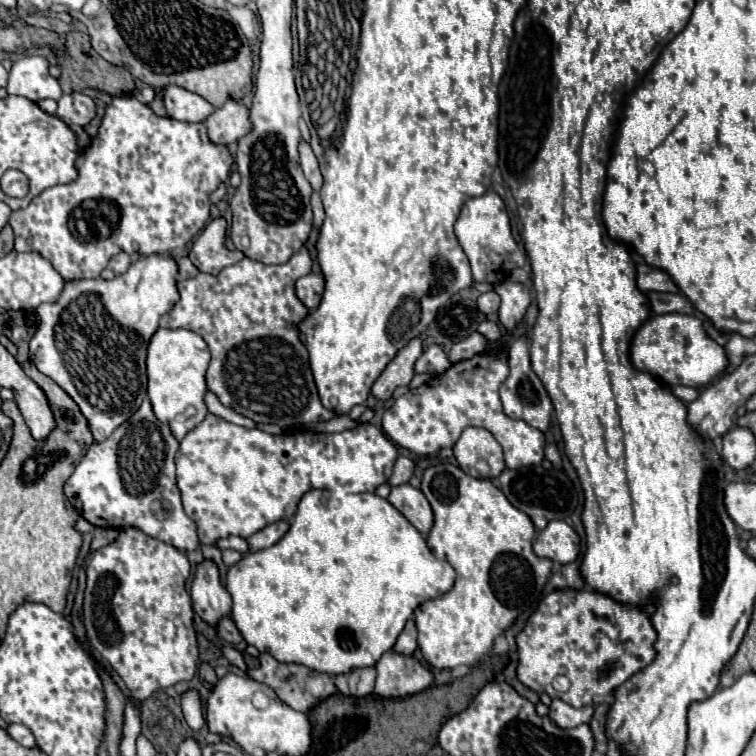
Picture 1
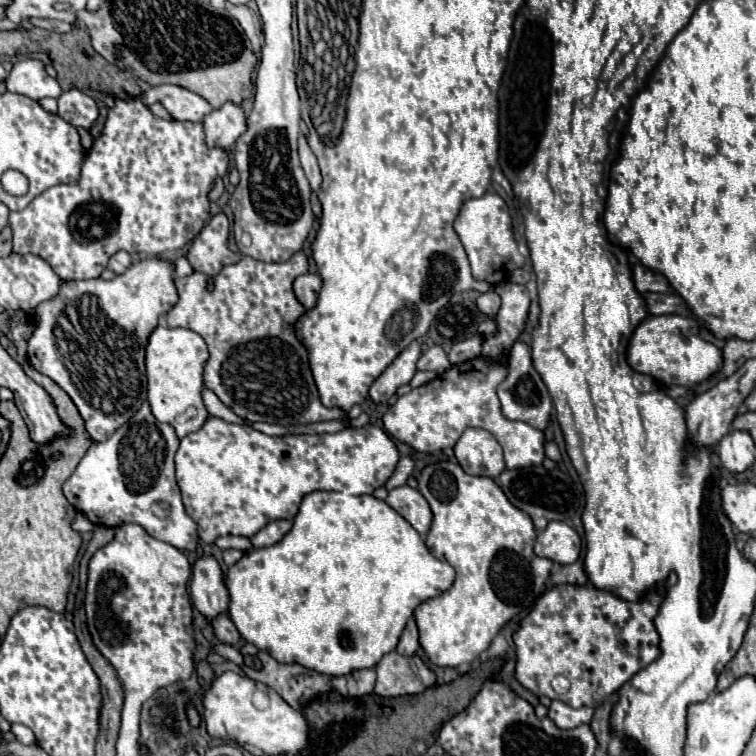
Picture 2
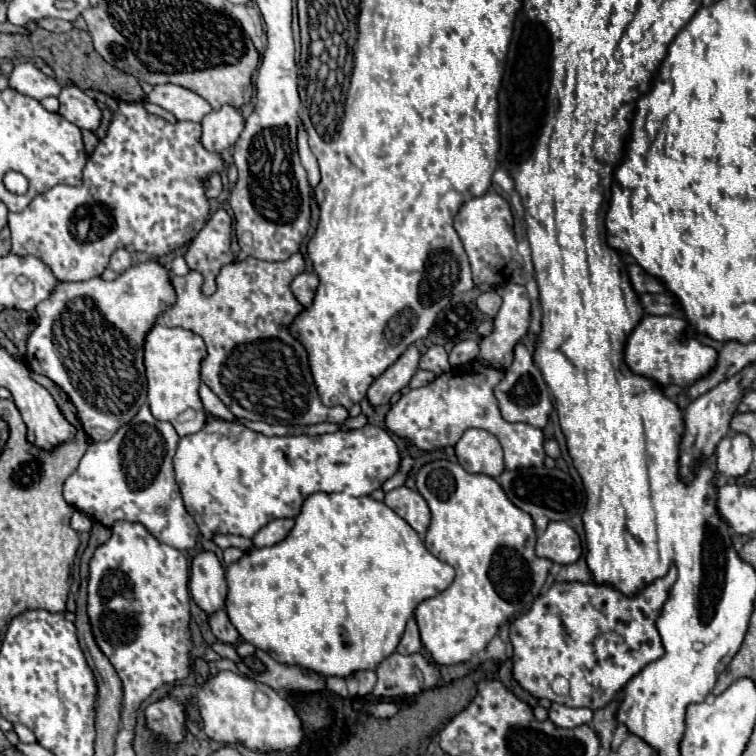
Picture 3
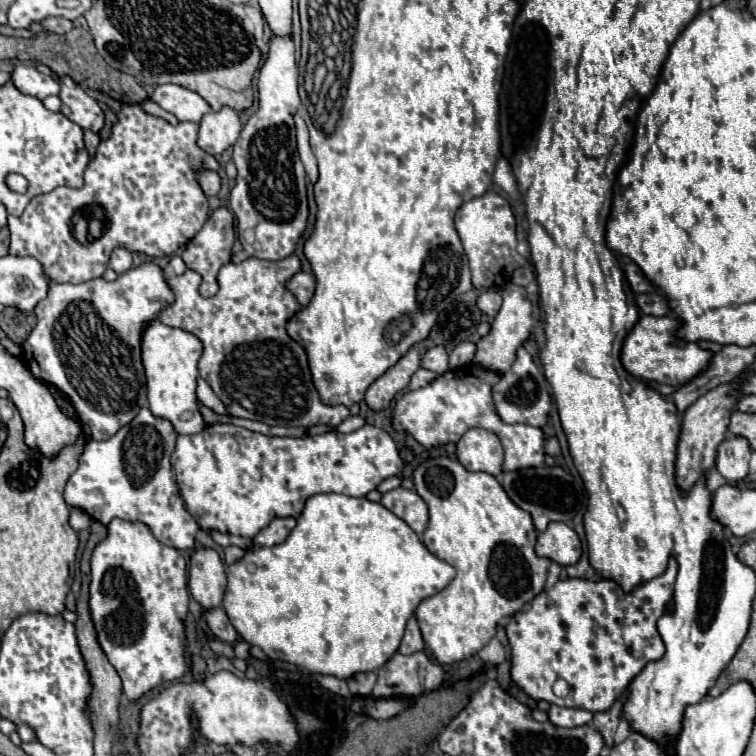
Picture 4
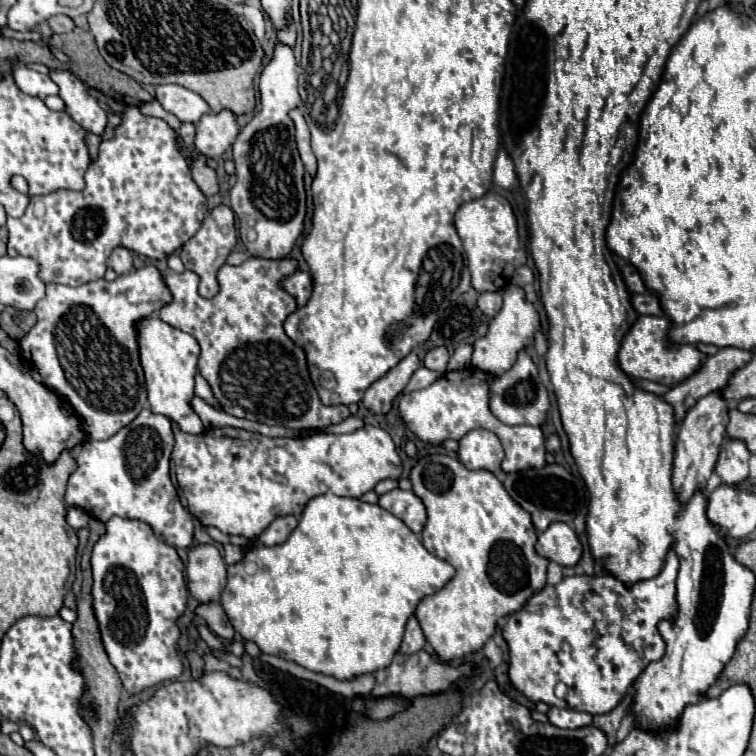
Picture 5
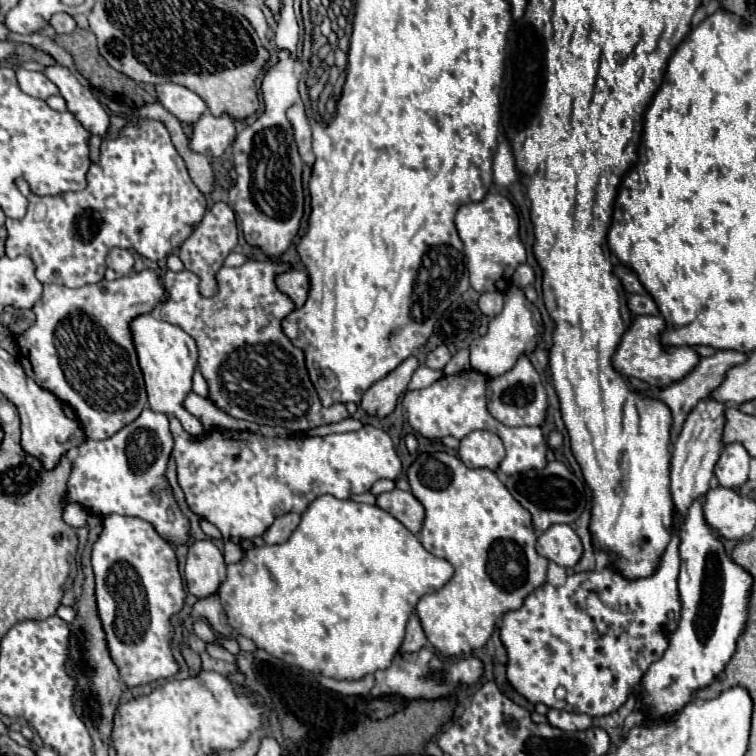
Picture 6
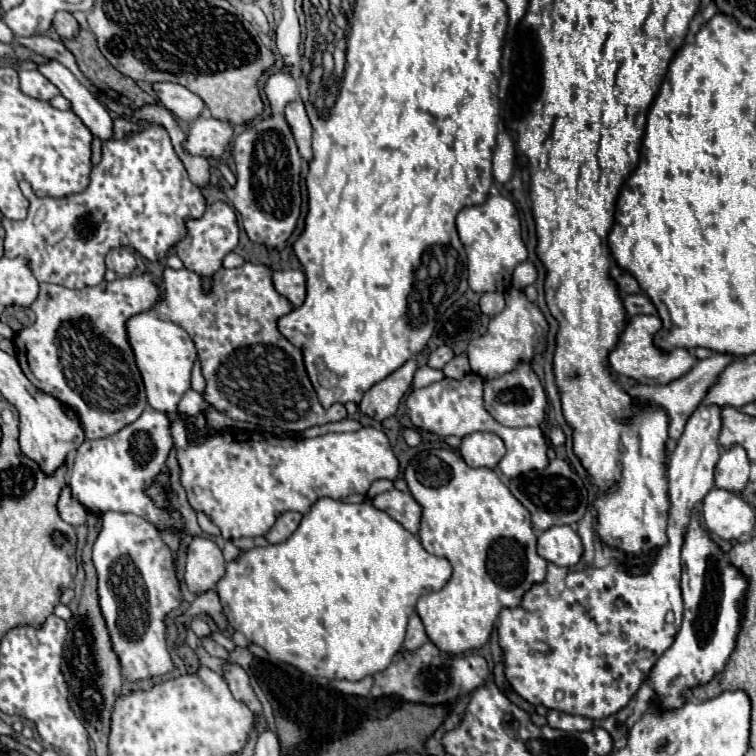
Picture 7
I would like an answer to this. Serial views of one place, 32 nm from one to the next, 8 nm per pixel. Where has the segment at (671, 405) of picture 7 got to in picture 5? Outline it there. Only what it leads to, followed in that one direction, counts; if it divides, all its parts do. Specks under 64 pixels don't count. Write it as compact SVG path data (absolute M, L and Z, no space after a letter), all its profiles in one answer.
M734 346L720 348L720 352L710 356L694 376L672 386L670 392L664 394L664 400L674 406L676 420L682 422L684 414L698 402L698 398L726 386L732 374L752 360L752 354L752 350L740 350Z

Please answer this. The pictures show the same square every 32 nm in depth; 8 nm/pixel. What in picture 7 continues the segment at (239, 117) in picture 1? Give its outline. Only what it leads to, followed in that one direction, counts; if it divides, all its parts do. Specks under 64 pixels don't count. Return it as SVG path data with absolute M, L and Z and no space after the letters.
M200 116L196 122L190 124L188 128L188 138L186 138L186 150L190 154L200 154L206 158L220 158L224 148L232 140L232 124L226 120L216 120L216 118L204 118Z

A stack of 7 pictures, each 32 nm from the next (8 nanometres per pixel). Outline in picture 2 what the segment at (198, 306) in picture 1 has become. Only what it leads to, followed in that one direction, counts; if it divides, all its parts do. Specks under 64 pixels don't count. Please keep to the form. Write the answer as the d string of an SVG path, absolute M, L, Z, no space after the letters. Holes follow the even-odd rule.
M296 252L288 262L280 264L266 264L254 258L242 258L238 264L226 266L214 278L202 272L194 272L186 278L174 280L180 300L166 314L164 318L166 326L188 328L192 332L198 332L206 340L210 350L210 360L204 370L206 388L210 388L222 400L224 406L232 408L238 416L248 418L250 422L294 426L294 424L336 420L346 416L342 410L322 406L308 366L308 352L294 334L294 324L306 312L306 308L296 300L292 284L300 274L306 272L308 272L308 256L304 252ZM210 282L214 284L214 290L206 288Z

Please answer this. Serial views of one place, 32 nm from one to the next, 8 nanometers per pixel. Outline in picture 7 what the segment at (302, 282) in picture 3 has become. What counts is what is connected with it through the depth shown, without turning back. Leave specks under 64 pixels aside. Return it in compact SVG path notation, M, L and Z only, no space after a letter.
M278 270L272 276L276 290L286 296L296 308L306 298L306 276L302 270Z

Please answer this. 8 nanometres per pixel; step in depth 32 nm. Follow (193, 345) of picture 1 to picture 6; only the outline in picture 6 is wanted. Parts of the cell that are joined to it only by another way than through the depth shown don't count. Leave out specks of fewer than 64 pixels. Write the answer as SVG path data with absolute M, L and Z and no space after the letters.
M154 314L136 318L132 322L132 334L134 334L136 352L138 352L138 362L144 374L144 382L146 382L150 408L154 412L178 418L182 428L188 434L198 436L200 432L204 432L200 420L184 408L184 398L192 392L192 374L198 362L198 348L196 348L194 338L186 334L184 330L180 330L178 326L172 326L156 318Z

